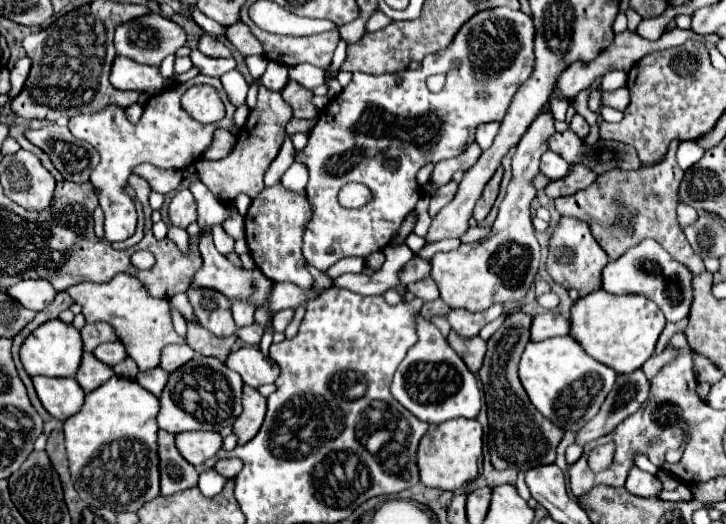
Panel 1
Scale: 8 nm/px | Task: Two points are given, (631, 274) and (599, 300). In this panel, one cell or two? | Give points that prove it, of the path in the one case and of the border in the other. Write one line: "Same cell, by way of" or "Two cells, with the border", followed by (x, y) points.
Two cells, with the border (600, 288), (613, 295), (640, 295), (650, 299), (661, 309), (666, 322)

